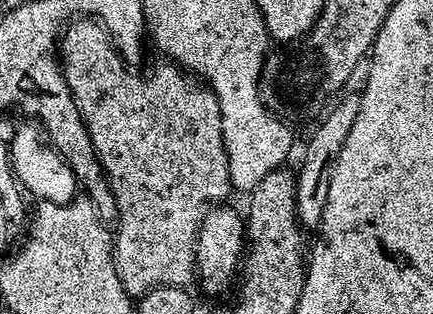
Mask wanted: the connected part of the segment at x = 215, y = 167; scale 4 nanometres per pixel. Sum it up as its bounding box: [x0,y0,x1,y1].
[61,16,233,296]

